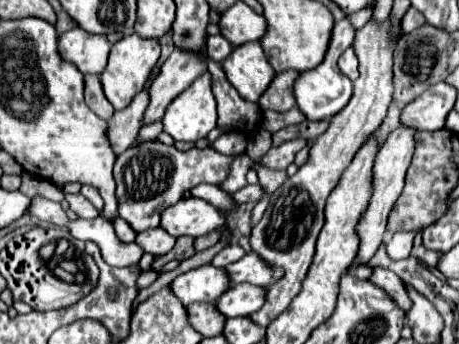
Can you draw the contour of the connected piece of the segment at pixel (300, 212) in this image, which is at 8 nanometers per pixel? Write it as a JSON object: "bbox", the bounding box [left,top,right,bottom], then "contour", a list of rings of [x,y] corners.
{"bbox":[249,20,393,328],"contour":[[[387,20],[381,26],[367,22],[361,30],[357,30],[353,48],[359,58],[361,76],[353,82],[355,90],[349,104],[331,118],[327,132],[321,134],[313,142],[307,164],[303,164],[295,176],[287,178],[287,182],[273,192],[263,218],[259,220],[259,224],[253,226],[253,232],[251,232],[253,252],[257,252],[271,266],[279,266],[285,270],[285,276],[267,288],[267,300],[263,308],[249,316],[255,324],[263,328],[267,328],[269,322],[275,320],[291,304],[293,296],[297,296],[297,292],[301,290],[301,282],[305,278],[305,272],[309,270],[309,262],[313,260],[317,234],[321,232],[323,222],[325,222],[323,220],[325,200],[331,194],[331,190],[337,186],[343,170],[349,166],[357,150],[381,126],[387,114],[391,94],[393,94],[393,82],[391,82],[393,42],[389,36],[389,28],[391,24]]]}

